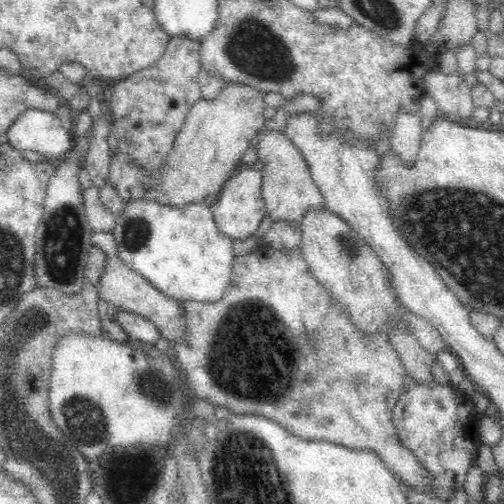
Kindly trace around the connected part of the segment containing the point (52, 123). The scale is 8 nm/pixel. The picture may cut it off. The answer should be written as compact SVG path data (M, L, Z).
M36 108L21 114L6 134L16 150L38 152L55 164L65 158L72 144L61 119L51 111Z

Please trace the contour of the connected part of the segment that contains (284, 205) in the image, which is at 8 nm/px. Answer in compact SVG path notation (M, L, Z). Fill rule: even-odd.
M264 126L254 134L250 144L257 144L259 156L257 161L265 164L264 169L260 171L263 174L261 194L268 216L272 222L276 220L293 222L297 231L301 232L301 224L306 212L325 208L324 195L314 183L305 158L283 132L266 131Z

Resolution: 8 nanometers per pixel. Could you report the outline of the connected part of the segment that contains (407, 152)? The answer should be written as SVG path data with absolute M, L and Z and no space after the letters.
M400 109L395 114L390 146L392 151L398 154L398 157L408 165L418 154L422 131L420 110L408 111L408 109Z

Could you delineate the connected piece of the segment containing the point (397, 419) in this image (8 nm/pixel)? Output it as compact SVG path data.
M434 380L430 385L410 384L401 394L393 410L393 424L401 444L422 463L430 475L432 493L448 499L464 486L468 471L479 465L480 441L478 427L483 415L477 413L471 395L454 389L451 384L440 386Z

